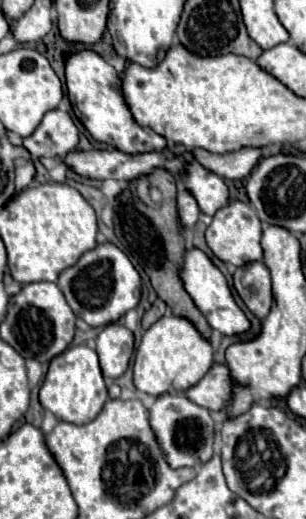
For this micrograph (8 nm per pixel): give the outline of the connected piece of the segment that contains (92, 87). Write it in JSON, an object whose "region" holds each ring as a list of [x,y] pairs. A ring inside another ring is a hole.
{"region":[[[79,50],[65,56],[65,78],[67,78],[67,96],[77,112],[77,118],[87,128],[87,132],[103,144],[111,144],[127,154],[159,152],[165,148],[165,138],[155,134],[151,128],[139,126],[121,94],[121,78],[111,64],[107,64],[93,50]]]}

